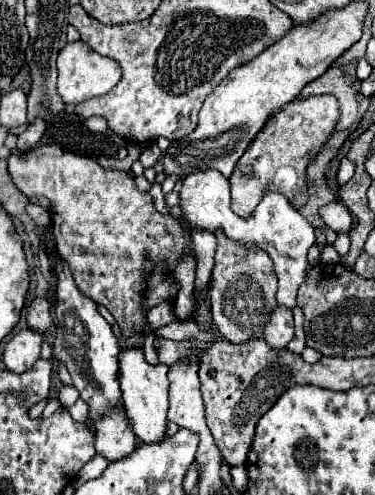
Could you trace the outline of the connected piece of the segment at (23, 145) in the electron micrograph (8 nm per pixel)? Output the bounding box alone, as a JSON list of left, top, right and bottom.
[17,118,45,152]

